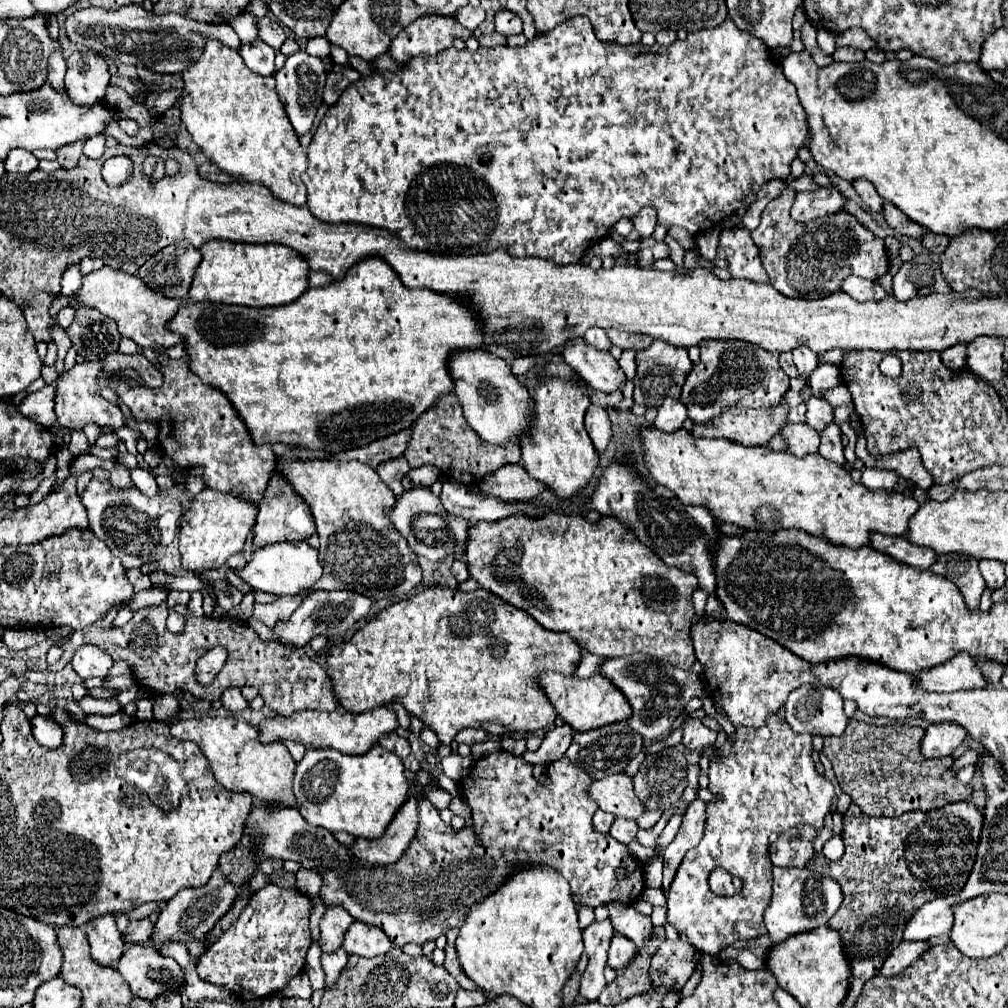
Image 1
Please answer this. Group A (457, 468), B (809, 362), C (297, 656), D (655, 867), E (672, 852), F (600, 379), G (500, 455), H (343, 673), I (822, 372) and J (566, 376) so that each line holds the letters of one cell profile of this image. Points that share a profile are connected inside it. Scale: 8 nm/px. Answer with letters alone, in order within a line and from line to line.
A G
B
C
D
E
F
H
I
J

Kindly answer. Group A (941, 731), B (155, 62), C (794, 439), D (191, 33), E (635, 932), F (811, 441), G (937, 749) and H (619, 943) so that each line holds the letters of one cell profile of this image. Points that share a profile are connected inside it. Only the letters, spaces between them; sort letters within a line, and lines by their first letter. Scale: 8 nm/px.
A G
B D
C F
E
H

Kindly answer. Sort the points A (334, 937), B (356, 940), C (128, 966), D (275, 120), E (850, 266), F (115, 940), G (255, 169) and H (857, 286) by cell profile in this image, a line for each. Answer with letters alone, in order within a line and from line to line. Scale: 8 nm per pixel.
A
B
C
D G
E
F
H

